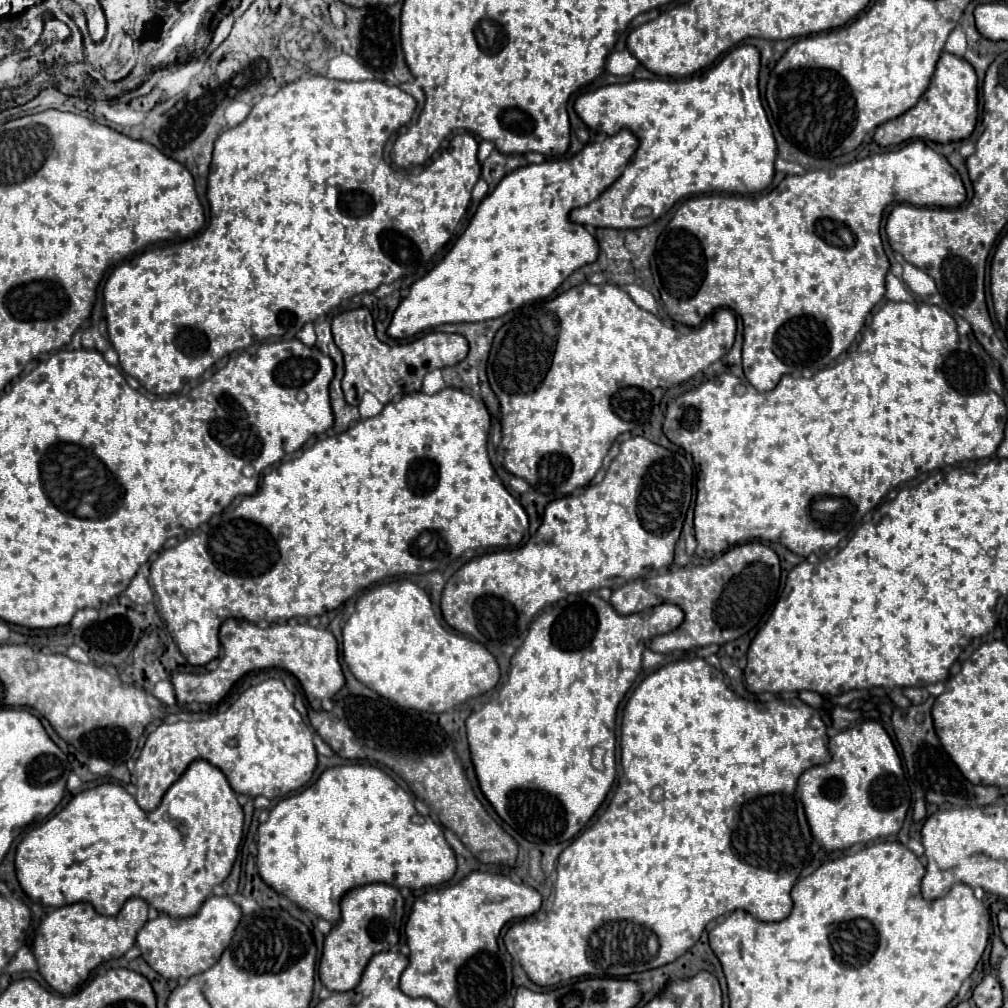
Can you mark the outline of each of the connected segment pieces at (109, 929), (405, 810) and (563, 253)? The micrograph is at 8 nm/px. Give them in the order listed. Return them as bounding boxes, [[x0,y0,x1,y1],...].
[[34,898,148,994],[256,764,456,924],[388,130,638,340]]

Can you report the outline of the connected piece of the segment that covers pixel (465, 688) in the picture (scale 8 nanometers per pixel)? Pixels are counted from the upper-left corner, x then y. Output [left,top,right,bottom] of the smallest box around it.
[342,580,500,714]

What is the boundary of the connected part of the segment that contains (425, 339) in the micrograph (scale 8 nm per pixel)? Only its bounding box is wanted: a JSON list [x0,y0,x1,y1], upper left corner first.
[332,306,470,406]

